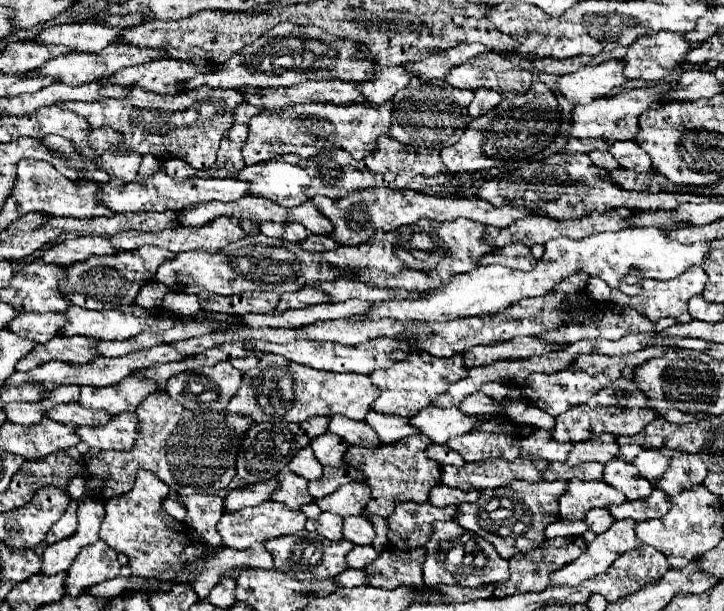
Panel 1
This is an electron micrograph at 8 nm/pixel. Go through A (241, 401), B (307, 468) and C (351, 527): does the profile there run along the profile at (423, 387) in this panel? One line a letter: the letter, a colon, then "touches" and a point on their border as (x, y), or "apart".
A: touches (378, 389)
B: apart
C: apart

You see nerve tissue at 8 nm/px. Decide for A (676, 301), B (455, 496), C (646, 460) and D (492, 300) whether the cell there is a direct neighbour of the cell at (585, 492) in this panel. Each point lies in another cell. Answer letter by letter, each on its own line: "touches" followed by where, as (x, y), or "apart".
A: apart
B: apart
C: apart
D: apart

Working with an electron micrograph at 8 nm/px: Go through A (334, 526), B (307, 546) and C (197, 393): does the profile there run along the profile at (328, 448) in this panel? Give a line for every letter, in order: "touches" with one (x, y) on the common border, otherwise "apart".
A: apart
B: apart
C: apart

